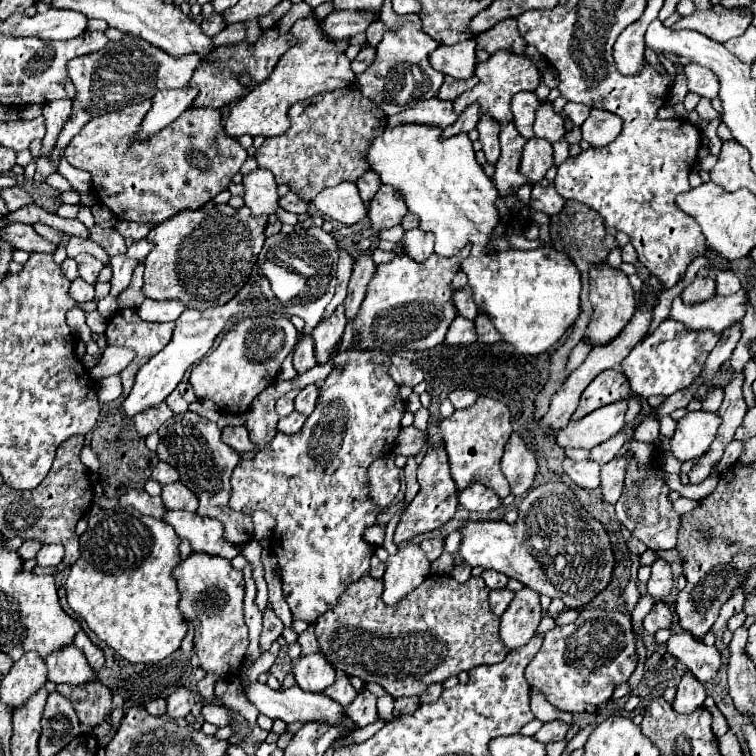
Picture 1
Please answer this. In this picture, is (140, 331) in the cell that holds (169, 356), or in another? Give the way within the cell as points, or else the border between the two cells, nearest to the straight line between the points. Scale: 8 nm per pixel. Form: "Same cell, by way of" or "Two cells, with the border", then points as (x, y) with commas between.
Two cells, with the border (126, 397), (132, 390), (136, 373), (140, 370), (140, 367), (162, 351), (170, 342), (170, 339), (172, 339), (175, 327), (174, 322)

